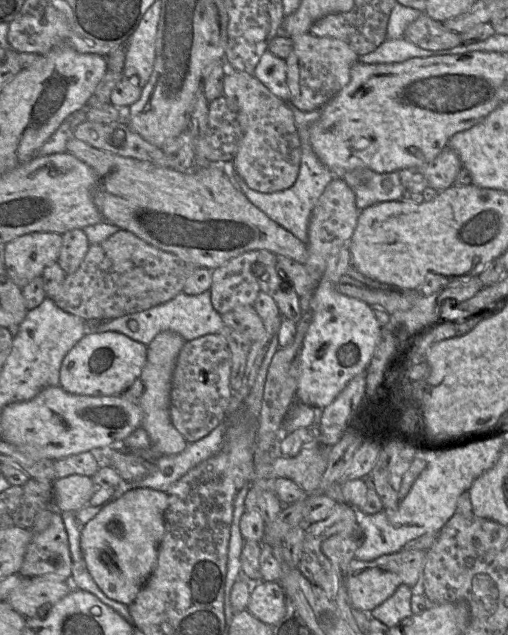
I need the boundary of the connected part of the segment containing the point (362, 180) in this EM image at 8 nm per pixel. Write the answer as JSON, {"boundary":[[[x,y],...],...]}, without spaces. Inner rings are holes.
{"boundary":[[[359,168],[343,173],[342,178],[355,194],[357,208],[361,211],[376,203],[397,201],[406,190],[406,184],[423,168],[404,168],[390,173],[377,173]]]}

